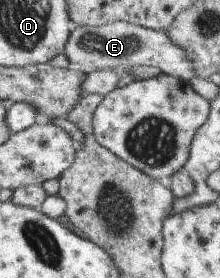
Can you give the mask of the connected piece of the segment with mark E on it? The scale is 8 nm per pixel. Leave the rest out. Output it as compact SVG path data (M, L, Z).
M115 21L100 27L79 25L68 34L64 50L69 64L83 68L86 71L126 70L136 65L158 68L163 74L182 81L193 78L190 59L175 46L161 31L154 31L136 24Z

